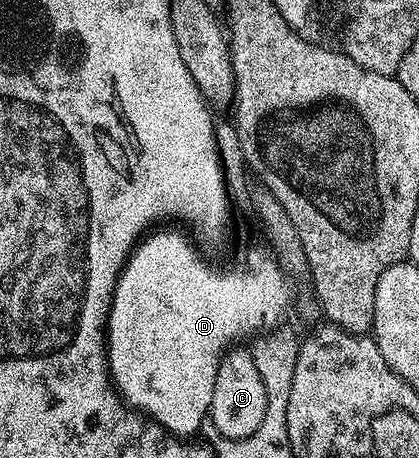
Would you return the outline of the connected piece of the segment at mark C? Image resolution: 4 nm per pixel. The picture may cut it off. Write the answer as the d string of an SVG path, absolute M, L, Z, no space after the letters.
M243 346L232 347L220 357L208 412L209 422L213 424L217 436L226 440L244 440L251 437L260 429L268 410L268 392L265 390L258 359L239 347Z

